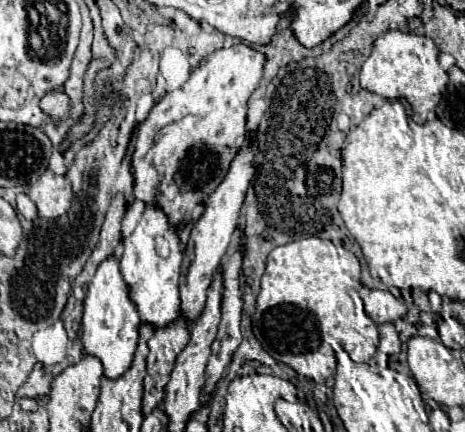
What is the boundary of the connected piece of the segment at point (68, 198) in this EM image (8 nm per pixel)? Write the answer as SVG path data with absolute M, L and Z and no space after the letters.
M46 170L30 186L28 196L36 204L38 216L50 220L50 214L66 214L70 210L74 192L64 176L56 176L50 170Z

